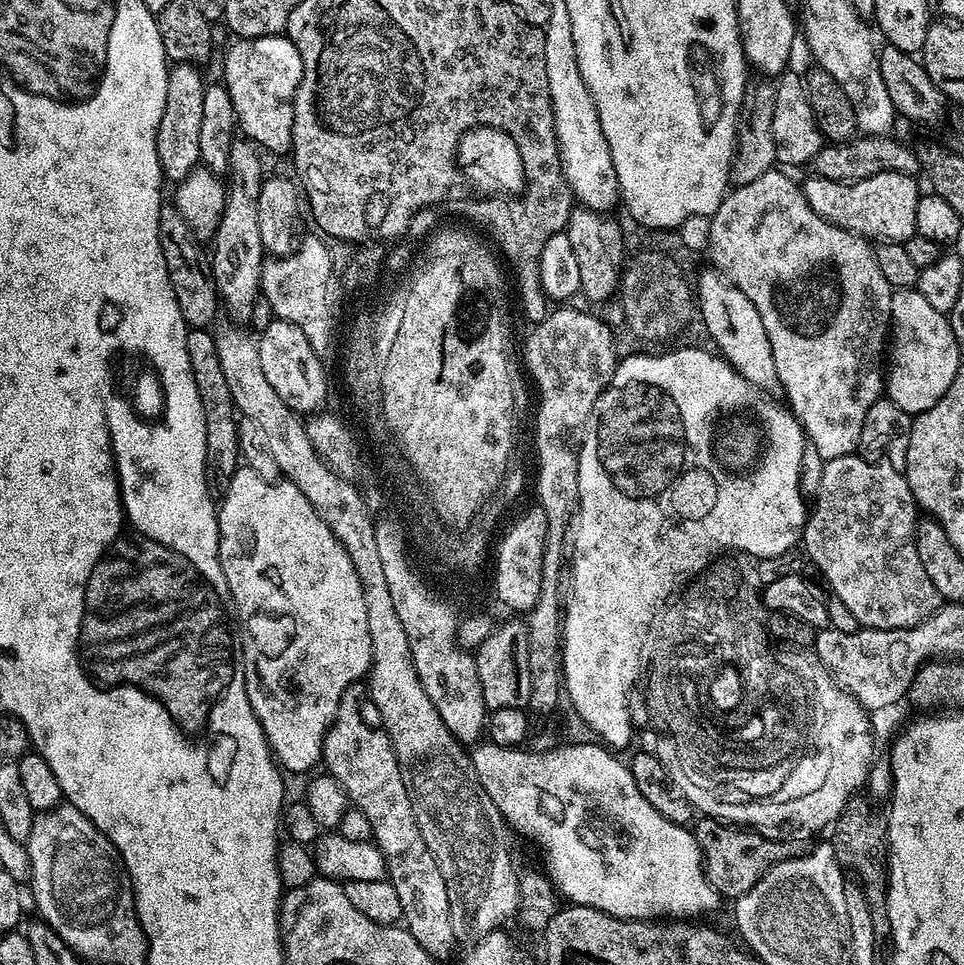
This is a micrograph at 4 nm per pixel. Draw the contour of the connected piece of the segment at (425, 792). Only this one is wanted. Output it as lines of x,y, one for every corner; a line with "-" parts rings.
228,327
232,328
215,329
214,337
218,362
222,362
222,375
226,377
226,386
230,386
230,398
236,404
237,413
256,424
257,430
264,435
269,458
280,467
279,475
306,494
310,506
314,506
346,554
350,554
358,582
362,582
372,647
366,692
370,704
372,700
380,715
383,731
392,739
392,749
413,804
418,829
442,870
455,931
465,932
471,938
497,931
503,920
512,920
517,915
519,906
518,869
512,865
513,837
504,822
504,815
481,786
469,753
452,737
450,730
446,730
434,702
430,702
414,670
410,642
406,642
406,630
402,630
402,622
394,611
394,602
390,599
390,589
382,571
382,558
378,558
374,519
359,490
351,484
353,481
333,472
325,464
314,450
301,417
286,406
286,402
278,398
278,390
270,386
262,371
259,343
253,337
251,340
243,327

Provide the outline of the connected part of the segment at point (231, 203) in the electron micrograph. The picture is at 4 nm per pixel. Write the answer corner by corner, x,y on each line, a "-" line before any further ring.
236,138
232,143
230,158
228,159
228,170
226,173
226,195
224,198
224,209
222,218
216,227
216,234
211,241
212,264
210,260
210,275
212,283
216,285
216,295
219,303
228,311
229,321
237,325
247,325
247,320
251,318
252,311
256,308
256,299
261,299
260,276
264,273
266,263
266,253
262,242
262,230
258,230
258,194
262,183
260,176
260,156
257,145
244,138

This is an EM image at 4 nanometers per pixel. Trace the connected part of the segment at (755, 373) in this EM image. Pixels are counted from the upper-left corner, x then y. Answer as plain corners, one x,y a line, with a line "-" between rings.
707,270
700,276
700,281
695,281
694,292
698,297
698,316
704,319
704,328
708,331
708,336
713,340
715,351
727,360
728,364
746,382
750,382
756,388
765,394
776,394
781,391
780,379
778,378
778,369
774,366
774,354
770,350
770,338
766,338
766,326
762,326
762,317
758,310
754,310
754,302
742,294
729,280
724,279
719,272

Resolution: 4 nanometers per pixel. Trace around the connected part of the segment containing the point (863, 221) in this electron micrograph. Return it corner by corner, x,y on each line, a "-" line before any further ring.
883,172
874,178
853,180
851,184
834,182
815,174
803,181
805,202
830,223
862,236
869,242
903,242
917,235
915,211
918,210
921,189
916,189
916,180
906,174

